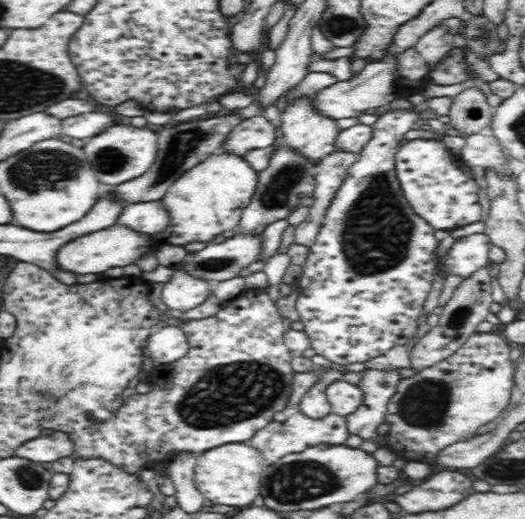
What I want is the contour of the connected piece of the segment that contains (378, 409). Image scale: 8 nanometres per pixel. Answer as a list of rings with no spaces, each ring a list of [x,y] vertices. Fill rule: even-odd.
[[[360,370],[357,387],[362,391],[362,403],[347,416],[349,434],[370,439],[377,446],[386,446],[387,439],[376,432],[385,420],[387,404],[399,385],[396,370]]]

